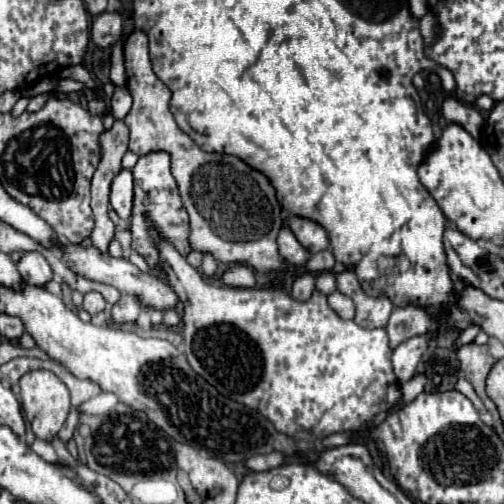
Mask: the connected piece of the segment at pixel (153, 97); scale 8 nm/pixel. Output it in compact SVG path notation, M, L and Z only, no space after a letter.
M133 31L127 37L123 45L123 61L127 71L127 91L133 99L133 107L123 119L131 133L129 151L135 155L167 151L171 155L171 171L177 179L191 221L191 249L201 253L207 251L221 263L249 265L263 275L269 275L271 271L283 273L287 267L277 253L277 235L283 227L283 217L271 181L239 157L199 149L195 141L179 129L169 111L171 91L151 69L147 35L143 31Z

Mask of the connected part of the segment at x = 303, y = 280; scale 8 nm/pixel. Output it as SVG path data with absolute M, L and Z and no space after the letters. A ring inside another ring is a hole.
M313 273L299 275L291 287L291 295L297 301L307 301L313 291L315 291L315 275Z

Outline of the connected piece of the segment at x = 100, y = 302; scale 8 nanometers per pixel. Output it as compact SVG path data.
M89 291L89 293L85 295L85 299L83 299L83 309L85 309L87 313L91 313L91 315L103 311L103 309L105 309L105 299L103 299L103 295L97 293L97 291Z

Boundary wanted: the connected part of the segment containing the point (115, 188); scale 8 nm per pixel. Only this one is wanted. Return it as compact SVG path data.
M121 169L121 173L111 183L111 205L121 219L131 217L133 209L133 175L129 169Z

